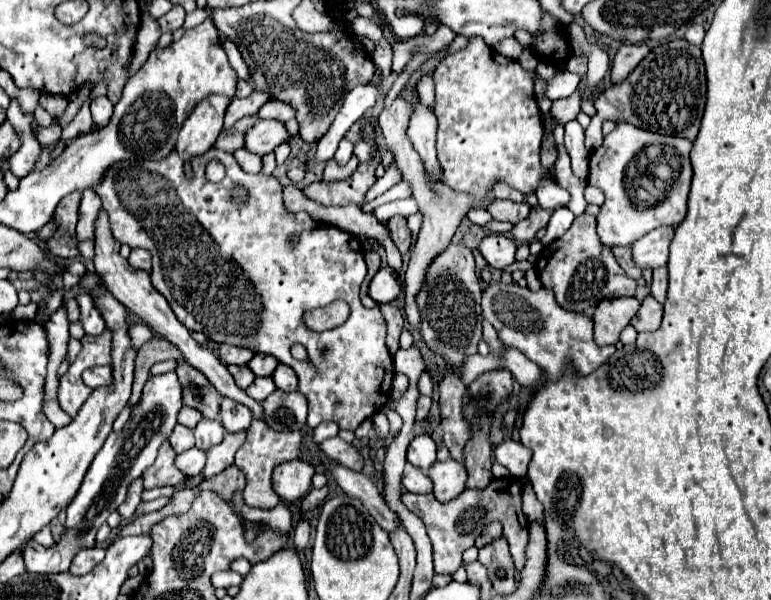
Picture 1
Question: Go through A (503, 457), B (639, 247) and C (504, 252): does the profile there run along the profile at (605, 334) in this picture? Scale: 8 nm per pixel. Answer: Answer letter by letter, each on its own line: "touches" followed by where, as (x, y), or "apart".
A: apart
B: apart
C: apart

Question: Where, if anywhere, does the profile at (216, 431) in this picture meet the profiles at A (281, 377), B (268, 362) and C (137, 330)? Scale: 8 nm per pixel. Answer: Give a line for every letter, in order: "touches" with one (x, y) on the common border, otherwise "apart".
A: apart
B: apart
C: apart

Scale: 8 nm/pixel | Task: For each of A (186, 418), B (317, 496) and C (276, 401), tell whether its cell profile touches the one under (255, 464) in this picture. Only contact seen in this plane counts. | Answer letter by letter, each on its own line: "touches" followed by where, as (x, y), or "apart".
A: apart
B: apart
C: touches (280, 431)

